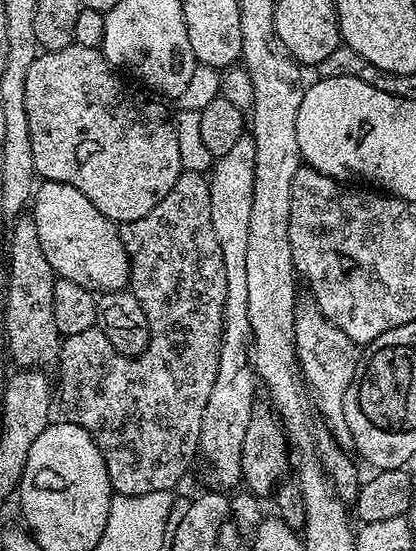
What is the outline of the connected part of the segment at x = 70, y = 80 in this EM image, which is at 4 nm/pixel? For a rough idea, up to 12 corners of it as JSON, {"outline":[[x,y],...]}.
{"outline":[[102,49],[25,76],[36,175],[113,223],[184,169],[164,103]]}

